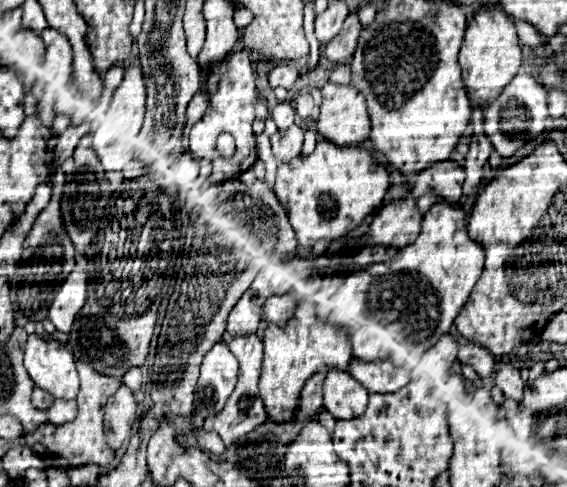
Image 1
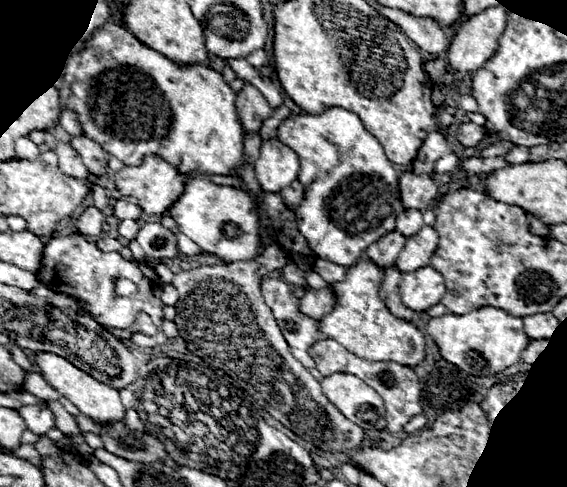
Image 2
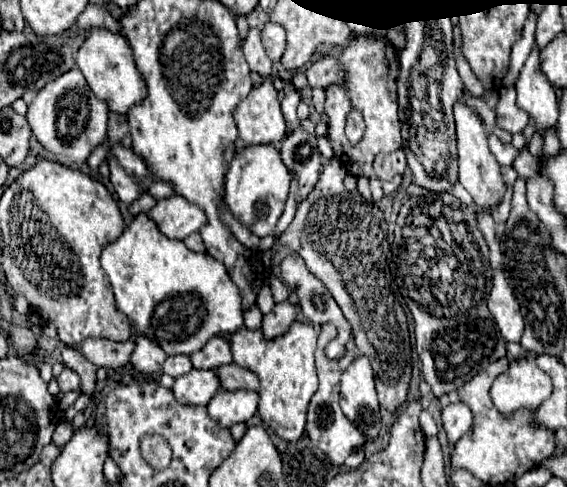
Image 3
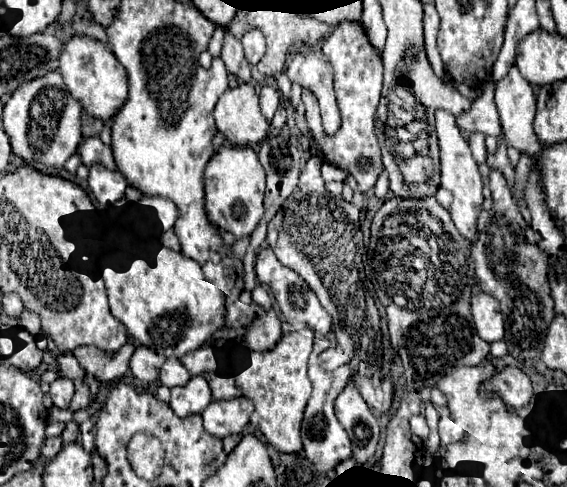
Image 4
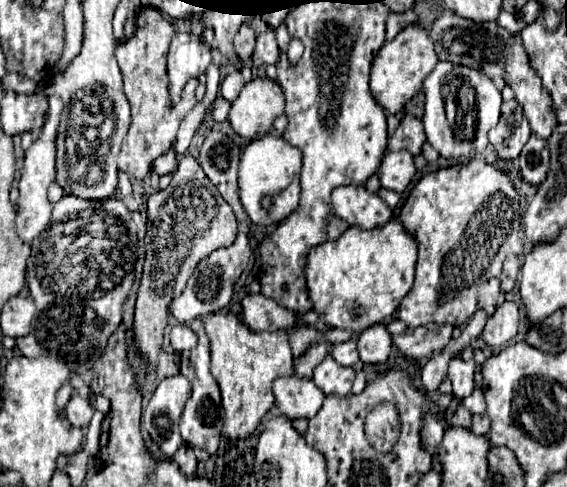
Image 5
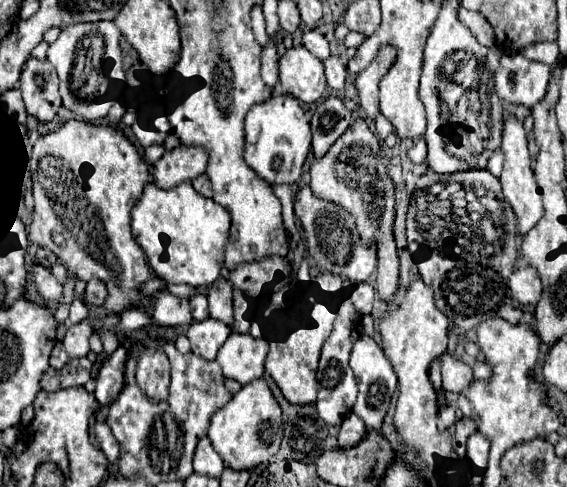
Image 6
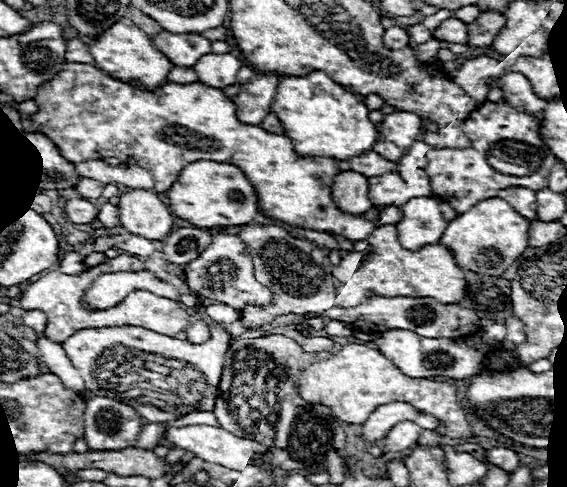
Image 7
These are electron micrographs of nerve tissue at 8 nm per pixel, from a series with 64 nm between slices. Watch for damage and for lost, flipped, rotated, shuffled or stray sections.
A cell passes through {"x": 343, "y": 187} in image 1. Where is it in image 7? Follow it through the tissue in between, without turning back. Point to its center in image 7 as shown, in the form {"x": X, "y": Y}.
{"x": 208, "y": 195}

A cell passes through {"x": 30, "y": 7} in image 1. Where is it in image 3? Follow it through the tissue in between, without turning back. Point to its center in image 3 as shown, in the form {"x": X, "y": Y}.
{"x": 551, "y": 24}

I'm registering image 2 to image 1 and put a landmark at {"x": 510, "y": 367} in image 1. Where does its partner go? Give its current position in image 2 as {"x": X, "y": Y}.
{"x": 452, "y": 129}

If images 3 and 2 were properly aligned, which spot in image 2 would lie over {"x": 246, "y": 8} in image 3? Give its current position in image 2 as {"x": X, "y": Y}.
{"x": 58, "y": 128}

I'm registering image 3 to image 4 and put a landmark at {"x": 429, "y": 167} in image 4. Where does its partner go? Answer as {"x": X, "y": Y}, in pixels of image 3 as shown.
{"x": 450, "y": 167}

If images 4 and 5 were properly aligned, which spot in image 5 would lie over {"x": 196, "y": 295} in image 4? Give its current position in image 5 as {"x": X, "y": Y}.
{"x": 325, "y": 274}

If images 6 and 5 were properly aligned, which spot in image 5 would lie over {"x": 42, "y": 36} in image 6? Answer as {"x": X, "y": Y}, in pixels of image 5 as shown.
{"x": 510, "y": 82}

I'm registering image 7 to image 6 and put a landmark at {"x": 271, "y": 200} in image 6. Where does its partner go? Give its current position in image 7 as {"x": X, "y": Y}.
{"x": 274, "y": 202}

